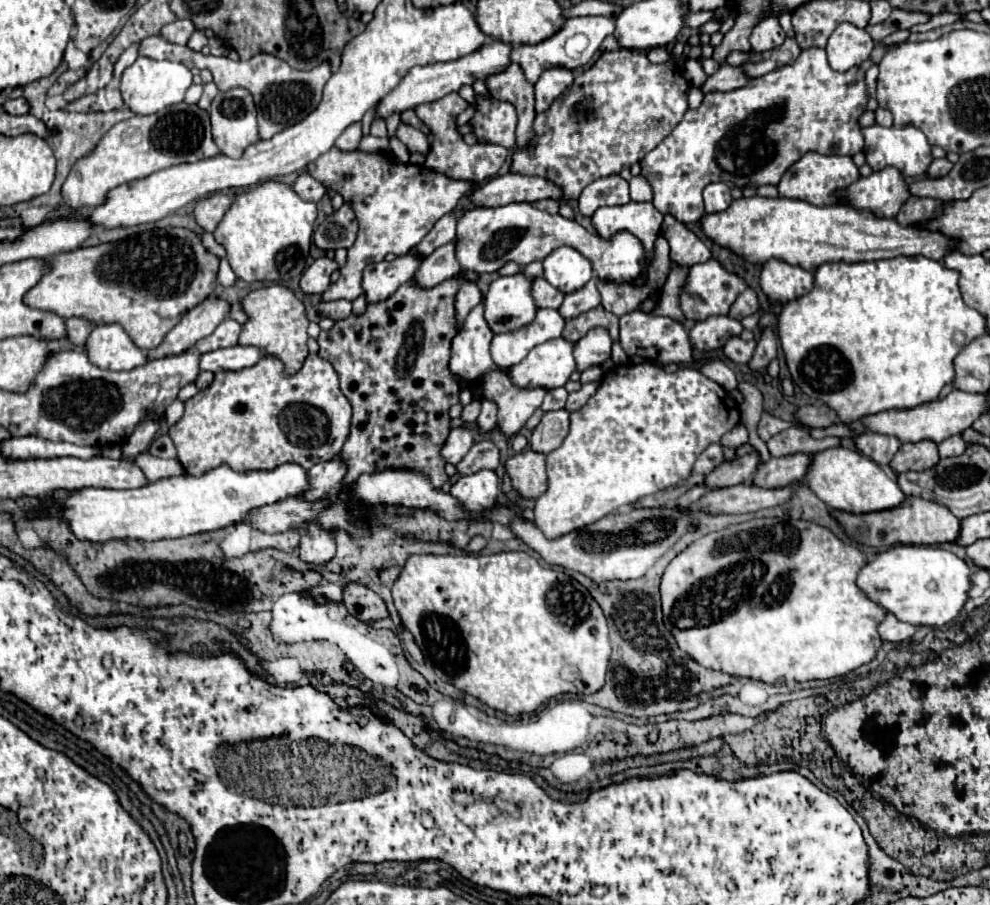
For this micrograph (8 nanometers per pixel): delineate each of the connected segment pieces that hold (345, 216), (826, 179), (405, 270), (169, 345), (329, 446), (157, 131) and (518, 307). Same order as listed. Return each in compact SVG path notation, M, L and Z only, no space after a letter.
M346 201L338 211L326 217L326 221L316 229L314 243L320 249L350 249L358 233L358 221L352 205Z
M806 153L802 159L798 159L780 179L778 183L778 193L780 197L786 199L804 199L812 205L828 205L836 203L838 197L834 195L836 189L844 189L850 183L858 179L858 167L854 165L852 157L842 157L842 155L820 155L820 153Z
M412 255L396 257L394 261L380 261L364 267L362 275L362 289L366 295L366 303L378 303L386 301L400 285L412 279L416 273L416 267L422 259L416 259Z
M208 297L204 303L190 309L180 319L180 323L168 331L164 341L158 347L148 351L148 357L162 359L162 357L180 355L192 349L196 341L208 337L228 317L228 311L230 311L230 305L224 299Z
M308 355L302 369L292 377L284 375L284 365L276 357L262 357L260 363L240 371L220 371L214 375L212 385L186 401L184 417L170 427L178 461L194 477L220 465L228 465L234 471L272 471L282 463L298 463L308 471L320 461L332 461L342 451L352 419L352 407L338 383L332 365L318 355Z
M178 103L154 115L132 115L104 133L100 145L90 157L86 155L74 163L68 179L62 185L62 199L74 211L94 209L104 203L112 189L124 183L144 179L172 165L216 157L218 153L220 149L210 133L208 111L200 109L198 105Z
M522 273L492 281L484 297L484 309L486 321L494 333L506 333L528 325L536 313L530 281L526 281Z

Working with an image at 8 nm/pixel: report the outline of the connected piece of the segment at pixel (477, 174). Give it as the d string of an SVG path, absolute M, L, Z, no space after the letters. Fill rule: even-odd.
M448 93L442 99L436 99L432 103L422 103L420 107L416 107L418 119L432 131L432 151L428 153L424 167L438 171L450 179L482 183L484 179L494 177L498 173L498 169L506 161L508 149L496 147L496 145L466 145L462 135L458 133L458 129L454 125L456 115L460 111L464 111L466 107L468 107L468 103L458 93Z

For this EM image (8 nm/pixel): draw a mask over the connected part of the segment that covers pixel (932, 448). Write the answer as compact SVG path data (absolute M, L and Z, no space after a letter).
M920 441L920 443L904 443L900 451L890 461L890 469L894 473L906 473L906 471L924 471L938 463L938 451L936 443L932 441Z

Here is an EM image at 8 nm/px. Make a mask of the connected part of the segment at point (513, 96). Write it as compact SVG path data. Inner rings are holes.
M510 63L504 71L494 73L486 77L486 85L492 97L500 101L510 101L518 109L518 127L516 127L516 137L518 137L518 147L526 147L530 139L534 137L532 123L536 117L534 111L534 85L530 85L524 79L524 73L520 71L518 63Z

